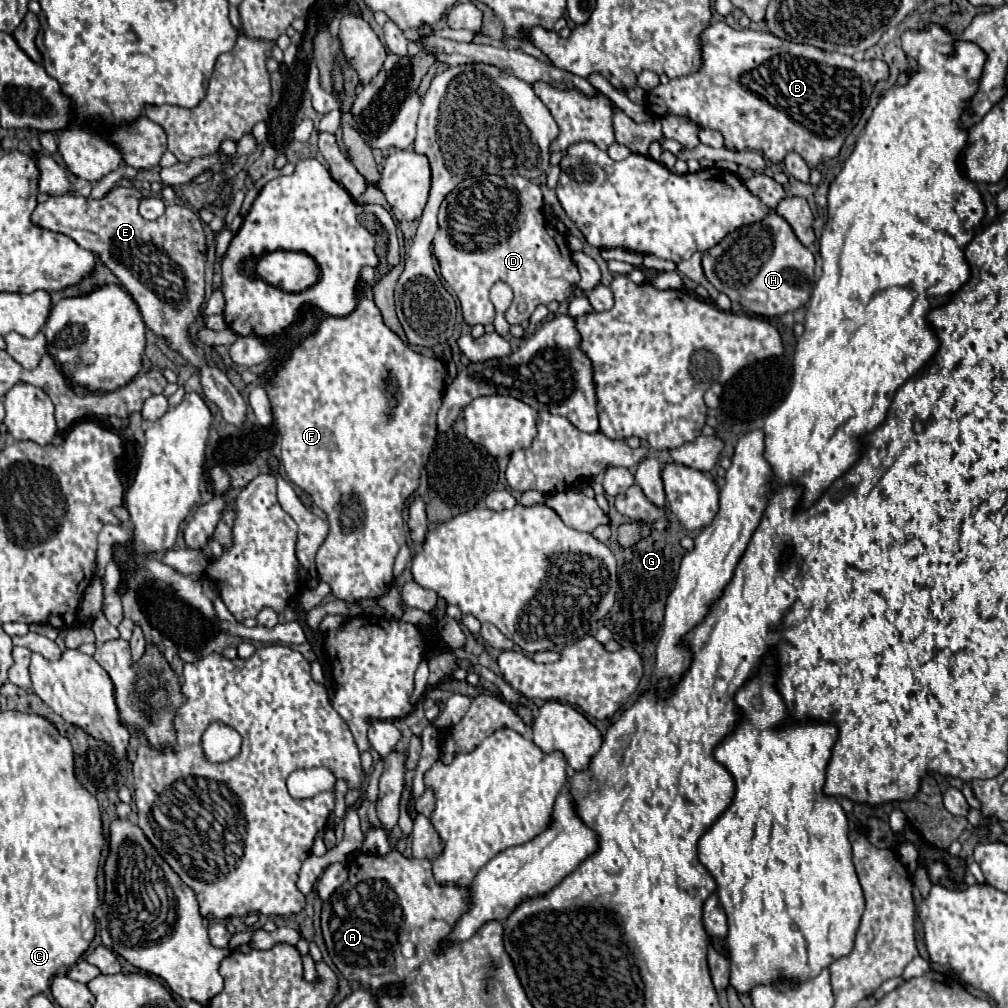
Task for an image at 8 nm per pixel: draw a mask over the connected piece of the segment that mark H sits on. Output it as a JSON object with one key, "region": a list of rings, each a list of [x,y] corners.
{"region":[[[774,210],[762,222],[744,226],[710,248],[702,256],[702,268],[718,292],[738,302],[744,312],[764,318],[802,308],[814,288],[814,254],[800,244],[790,224]]]}

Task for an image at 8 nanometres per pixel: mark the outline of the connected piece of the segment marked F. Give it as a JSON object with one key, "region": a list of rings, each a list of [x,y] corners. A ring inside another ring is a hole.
{"region":[[[362,296],[356,310],[346,316],[346,318],[322,318],[316,324],[314,334],[310,334],[308,338],[300,340],[288,354],[288,358],[284,362],[280,362],[274,368],[274,376],[268,382],[262,382],[264,390],[268,392],[270,398],[270,406],[272,406],[272,416],[276,422],[276,428],[282,436],[282,466],[286,470],[286,476],[290,482],[294,482],[298,488],[304,488],[304,492],[310,494],[312,502],[326,512],[328,516],[328,524],[330,524],[330,532],[324,540],[324,544],[320,546],[318,554],[316,554],[316,568],[318,568],[318,576],[322,582],[330,584],[332,594],[344,602],[356,602],[356,600],[364,600],[364,598],[380,598],[382,594],[386,594],[392,586],[392,566],[394,566],[394,558],[400,550],[400,546],[406,542],[406,534],[404,534],[404,520],[402,520],[402,510],[406,500],[416,492],[418,488],[418,464],[420,468],[424,468],[428,454],[432,452],[434,440],[436,440],[436,412],[442,404],[442,396],[444,396],[444,382],[446,380],[446,364],[440,358],[430,358],[430,356],[422,356],[418,352],[414,352],[398,334],[394,334],[382,320],[382,314],[378,310],[378,306],[374,304],[374,300],[370,296]]]}

